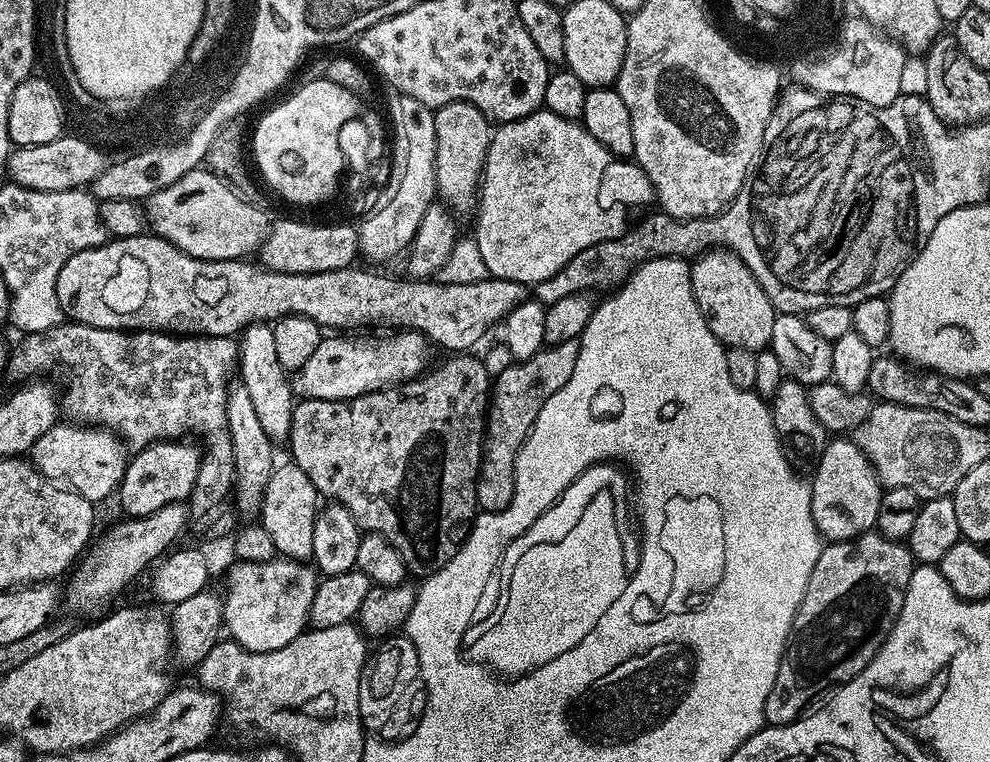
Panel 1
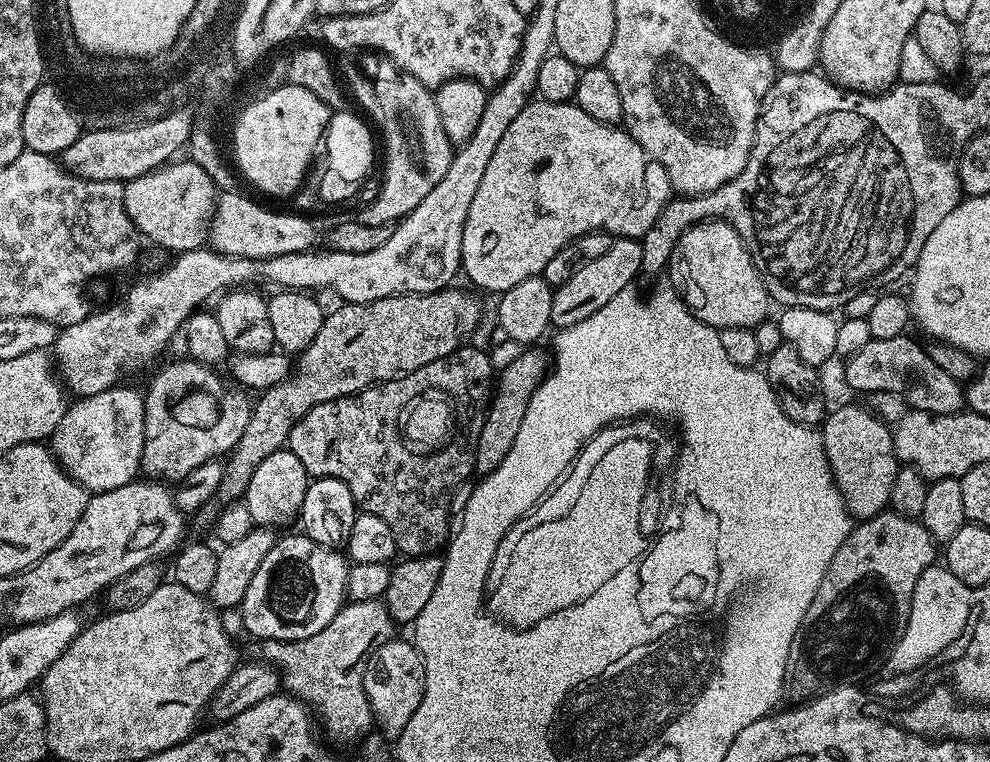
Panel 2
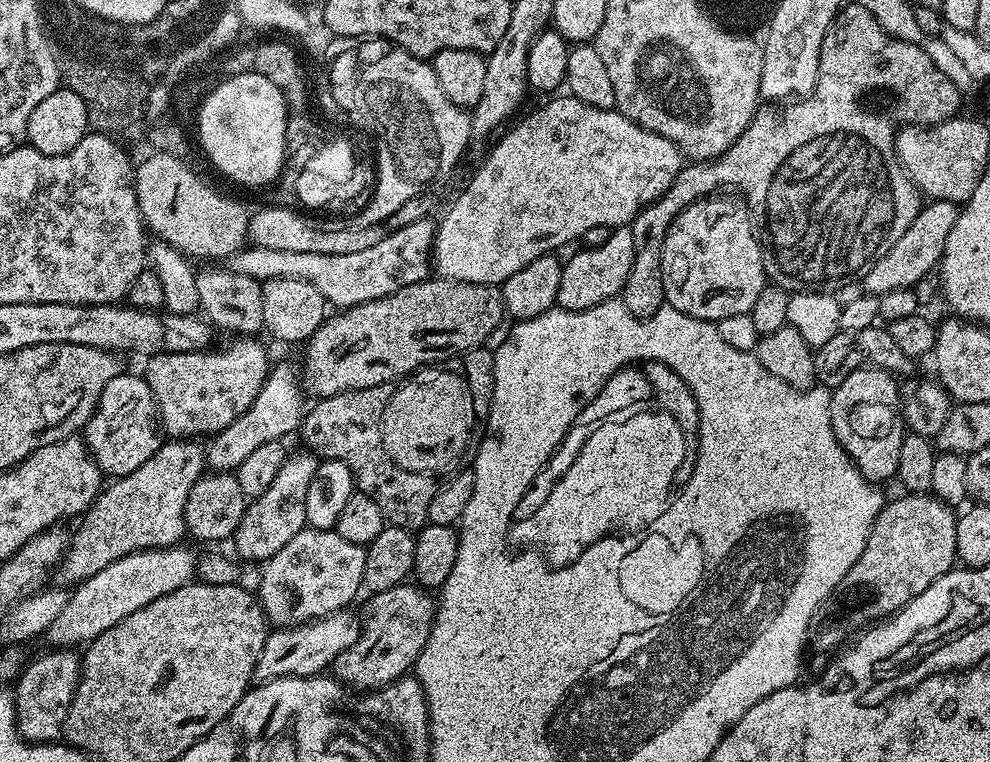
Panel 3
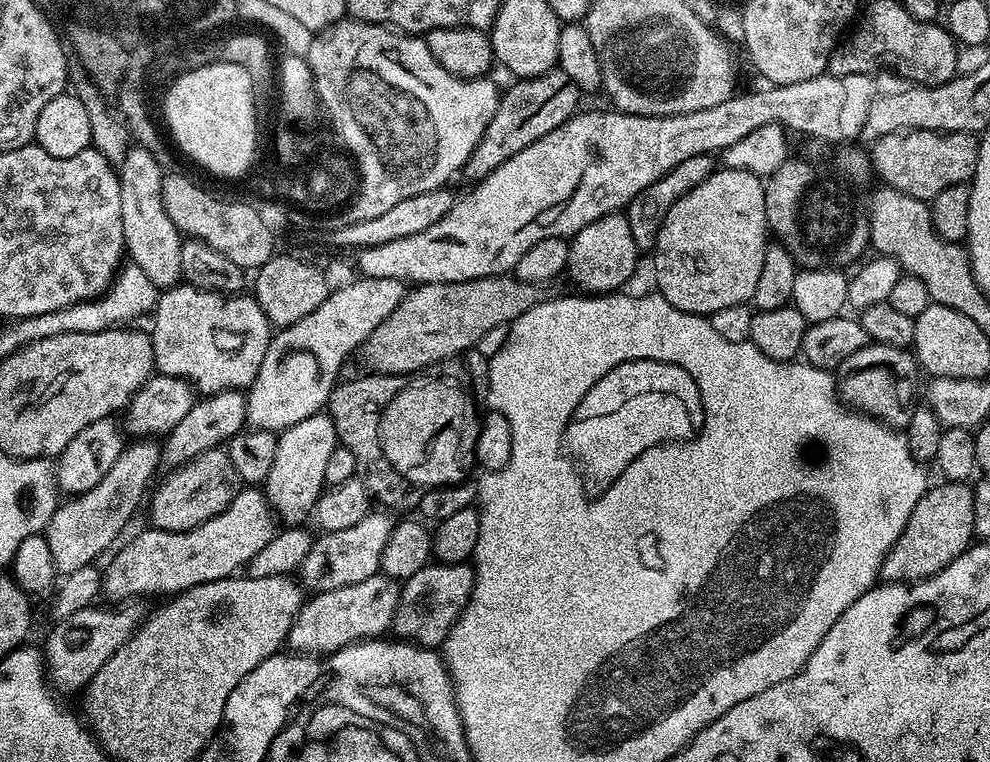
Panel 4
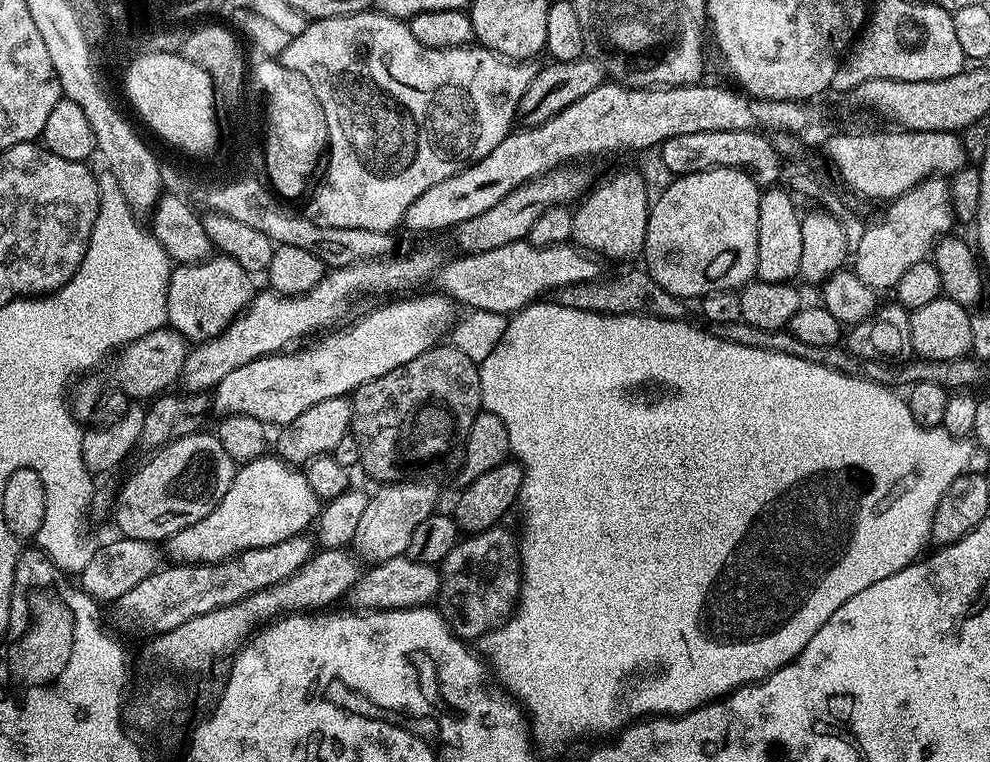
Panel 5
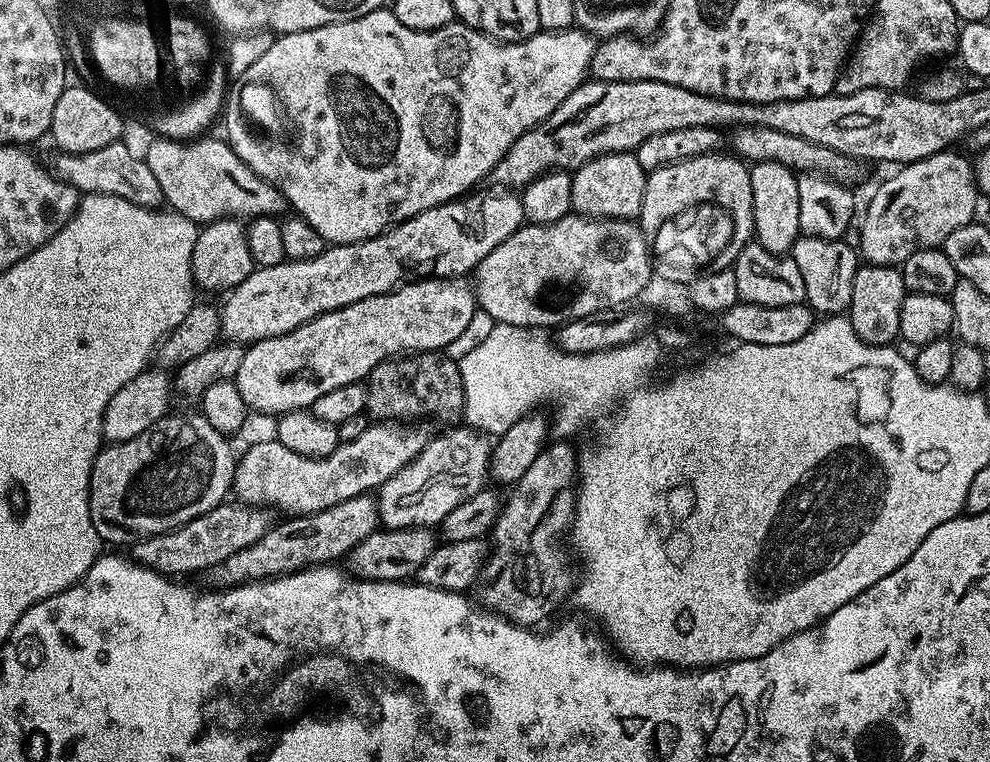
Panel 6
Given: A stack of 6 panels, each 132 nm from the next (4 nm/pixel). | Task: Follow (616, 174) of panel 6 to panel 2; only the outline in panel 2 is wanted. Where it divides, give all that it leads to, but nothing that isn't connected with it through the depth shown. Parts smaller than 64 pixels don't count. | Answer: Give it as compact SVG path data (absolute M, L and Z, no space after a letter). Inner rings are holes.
M616 238L598 258L585 260L580 269L567 282L562 282L552 294L550 302L551 327L559 330L569 328L578 322L586 322L590 314L598 314L610 298L629 291L632 279L639 274L643 265L643 246L636 238Z

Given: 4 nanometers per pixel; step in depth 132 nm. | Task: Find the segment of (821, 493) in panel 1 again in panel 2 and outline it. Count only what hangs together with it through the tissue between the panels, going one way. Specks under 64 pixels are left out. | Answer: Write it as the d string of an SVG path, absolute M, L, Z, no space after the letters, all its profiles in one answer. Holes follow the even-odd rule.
M863 403L844 404L825 415L822 435L832 476L853 517L857 521L868 520L885 511L890 505L890 489L894 487L894 478L902 466L896 458L892 428Z

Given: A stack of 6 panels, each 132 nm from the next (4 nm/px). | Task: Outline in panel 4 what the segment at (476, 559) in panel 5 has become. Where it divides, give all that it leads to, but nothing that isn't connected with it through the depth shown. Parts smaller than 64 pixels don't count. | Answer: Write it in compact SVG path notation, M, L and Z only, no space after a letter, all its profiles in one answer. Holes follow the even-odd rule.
M430 562L422 570L418 570L418 574L410 574L410 578L401 583L391 631L407 643L421 644L423 648L433 650L439 649L450 634L454 622L468 605L475 577L471 563L468 562L462 564Z

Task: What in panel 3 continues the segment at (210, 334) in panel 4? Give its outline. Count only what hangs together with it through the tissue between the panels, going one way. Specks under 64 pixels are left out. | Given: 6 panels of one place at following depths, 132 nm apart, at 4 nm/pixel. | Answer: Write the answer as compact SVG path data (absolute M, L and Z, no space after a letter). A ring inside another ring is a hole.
M236 338L225 352L163 352L147 357L144 381L156 399L158 424L168 438L208 438L246 414L270 371L268 352L256 338Z

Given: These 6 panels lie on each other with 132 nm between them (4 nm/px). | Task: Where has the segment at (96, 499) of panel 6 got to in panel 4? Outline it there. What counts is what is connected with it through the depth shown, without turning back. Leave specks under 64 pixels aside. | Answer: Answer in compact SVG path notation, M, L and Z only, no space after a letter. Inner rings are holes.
M211 448L198 458L179 465L160 485L151 489L147 501L148 516L151 527L161 528L167 532L185 532L202 526L210 518L220 516L226 506L236 497L242 481L230 462L227 451ZM157 487L157 488L156 488ZM156 488L156 489L155 489ZM152 500L152 501L151 501Z

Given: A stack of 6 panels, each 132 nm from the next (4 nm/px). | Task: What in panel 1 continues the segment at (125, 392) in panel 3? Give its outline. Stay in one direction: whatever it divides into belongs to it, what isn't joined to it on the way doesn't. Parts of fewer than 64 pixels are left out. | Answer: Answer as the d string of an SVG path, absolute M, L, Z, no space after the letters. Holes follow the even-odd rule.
M57 422L53 428L46 430L46 434L42 434L42 438L38 438L38 442L34 442L30 463L52 483L71 488L82 498L99 502L119 489L124 468L129 461L124 452L126 453L124 441L107 428Z

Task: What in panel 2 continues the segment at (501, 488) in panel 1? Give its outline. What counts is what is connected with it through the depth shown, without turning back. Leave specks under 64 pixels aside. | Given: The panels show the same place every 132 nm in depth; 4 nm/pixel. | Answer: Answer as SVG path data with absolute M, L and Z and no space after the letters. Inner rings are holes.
M538 348L519 351L508 364L503 365L494 384L482 430L479 431L474 445L476 450L474 470L477 475L488 475L502 464L502 460L506 458L506 454L510 452L510 447L514 444L515 435L518 434L523 415L528 409L528 399L547 372L548 358L545 358Z

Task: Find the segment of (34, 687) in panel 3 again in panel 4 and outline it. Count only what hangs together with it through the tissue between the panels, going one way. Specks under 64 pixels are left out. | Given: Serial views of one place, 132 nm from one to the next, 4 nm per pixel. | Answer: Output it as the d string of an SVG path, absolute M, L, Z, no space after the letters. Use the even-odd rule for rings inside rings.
M120 602L115 606L93 606L78 610L78 614L61 616L55 621L56 629L42 644L46 676L57 693L76 692L87 689L88 683L106 666L106 662L132 637L144 623L146 611L143 603Z

